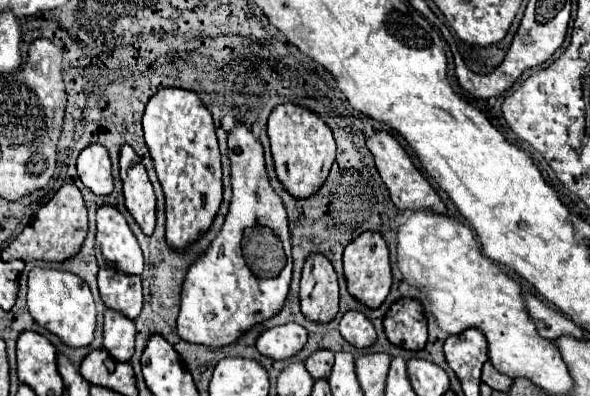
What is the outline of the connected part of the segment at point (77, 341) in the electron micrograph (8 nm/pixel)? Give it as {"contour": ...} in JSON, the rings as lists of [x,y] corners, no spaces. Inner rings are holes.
{"contour":[[[43,267],[31,269],[27,307],[31,317],[51,333],[59,335],[63,343],[71,347],[83,347],[93,341],[95,301],[91,289],[87,289],[87,283],[81,277],[75,277],[75,273],[67,273],[59,269],[43,269]]]}

